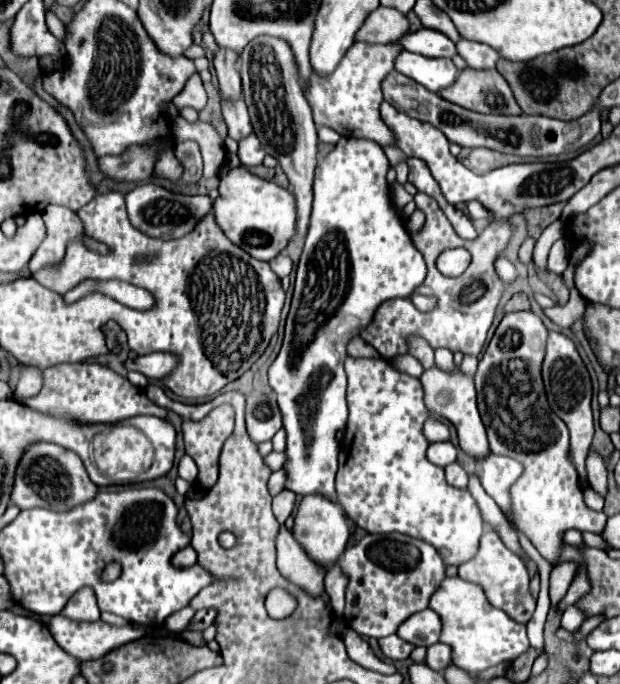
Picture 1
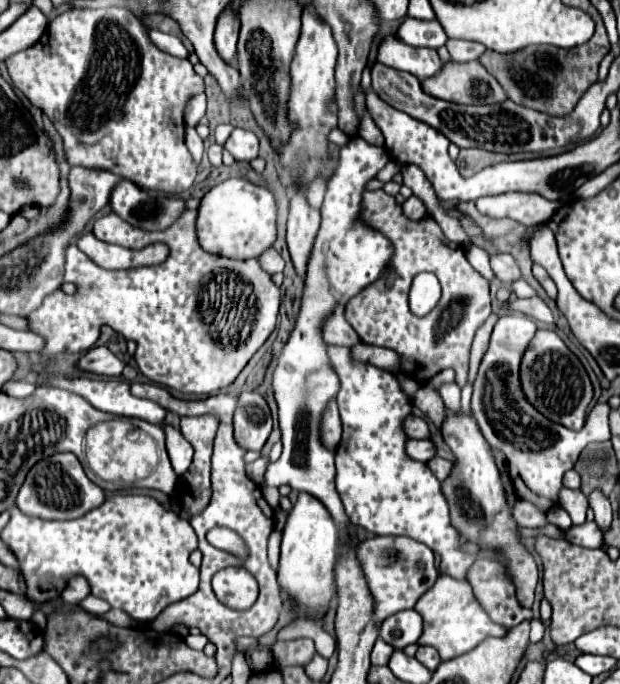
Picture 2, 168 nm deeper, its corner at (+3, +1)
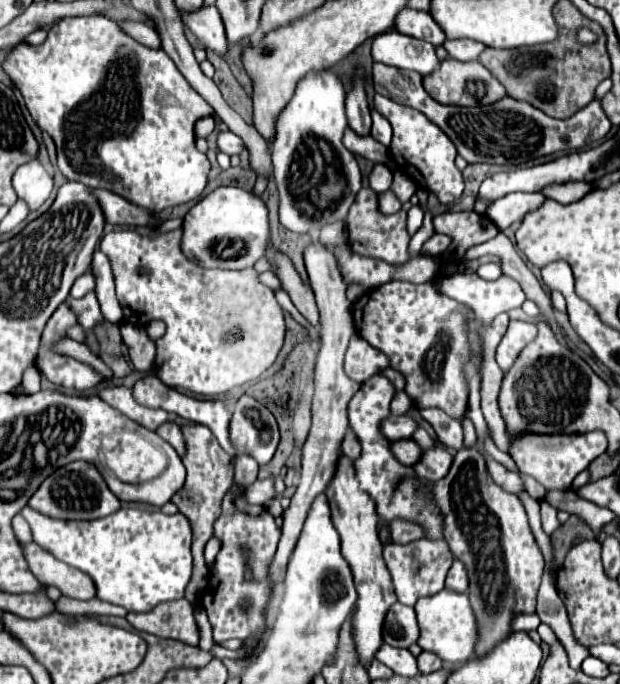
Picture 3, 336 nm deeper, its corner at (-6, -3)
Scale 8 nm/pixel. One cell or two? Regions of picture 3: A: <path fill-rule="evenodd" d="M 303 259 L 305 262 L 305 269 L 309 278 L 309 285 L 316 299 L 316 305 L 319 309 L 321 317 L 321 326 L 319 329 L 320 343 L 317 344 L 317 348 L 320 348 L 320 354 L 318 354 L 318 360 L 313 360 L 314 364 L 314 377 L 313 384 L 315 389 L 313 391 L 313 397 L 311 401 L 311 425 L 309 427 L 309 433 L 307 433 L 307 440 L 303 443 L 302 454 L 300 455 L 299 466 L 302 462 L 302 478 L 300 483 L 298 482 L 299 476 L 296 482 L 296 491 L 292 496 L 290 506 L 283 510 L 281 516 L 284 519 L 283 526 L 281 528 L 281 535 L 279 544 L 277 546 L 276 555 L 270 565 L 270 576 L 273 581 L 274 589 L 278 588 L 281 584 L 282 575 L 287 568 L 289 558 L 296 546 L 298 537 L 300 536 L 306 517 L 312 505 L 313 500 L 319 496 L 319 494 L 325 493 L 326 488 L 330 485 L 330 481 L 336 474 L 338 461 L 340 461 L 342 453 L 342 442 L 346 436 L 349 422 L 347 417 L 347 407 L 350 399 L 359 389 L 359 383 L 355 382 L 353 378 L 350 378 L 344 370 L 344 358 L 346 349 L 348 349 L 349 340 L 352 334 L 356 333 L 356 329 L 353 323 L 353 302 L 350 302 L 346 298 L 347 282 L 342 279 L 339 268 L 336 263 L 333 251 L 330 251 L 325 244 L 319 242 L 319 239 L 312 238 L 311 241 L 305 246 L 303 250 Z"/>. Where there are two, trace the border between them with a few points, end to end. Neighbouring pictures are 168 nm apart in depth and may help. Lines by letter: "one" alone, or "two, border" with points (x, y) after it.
A: one

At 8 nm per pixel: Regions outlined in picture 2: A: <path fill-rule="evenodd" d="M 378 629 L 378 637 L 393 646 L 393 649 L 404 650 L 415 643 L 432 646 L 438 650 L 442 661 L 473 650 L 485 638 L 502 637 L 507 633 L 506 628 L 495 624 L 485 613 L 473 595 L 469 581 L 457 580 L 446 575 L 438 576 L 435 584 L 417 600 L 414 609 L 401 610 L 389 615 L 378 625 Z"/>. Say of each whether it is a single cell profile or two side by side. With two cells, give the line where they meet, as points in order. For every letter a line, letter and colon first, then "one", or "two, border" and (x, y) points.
A: two, border (414, 608), (422, 620), (422, 632), (416, 642)

